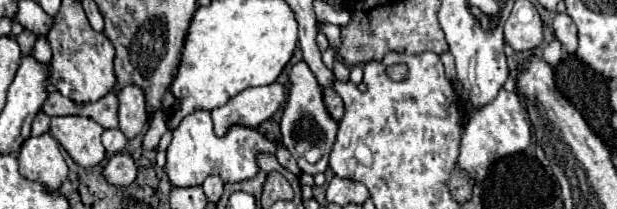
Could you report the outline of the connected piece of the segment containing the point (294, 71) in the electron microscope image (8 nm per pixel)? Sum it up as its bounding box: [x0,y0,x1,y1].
[280,60,338,174]

